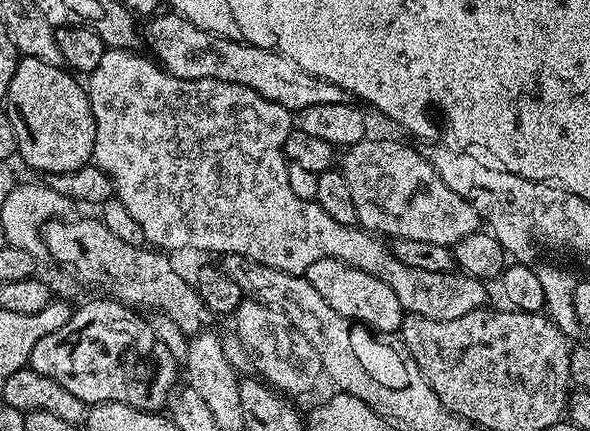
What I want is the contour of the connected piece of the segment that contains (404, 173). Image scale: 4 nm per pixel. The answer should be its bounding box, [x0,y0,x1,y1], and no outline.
[340,136,480,248]

